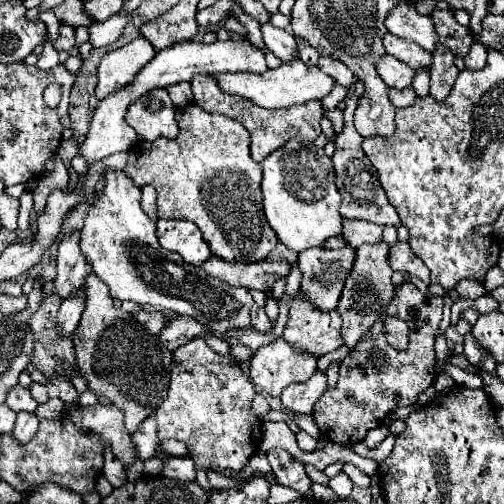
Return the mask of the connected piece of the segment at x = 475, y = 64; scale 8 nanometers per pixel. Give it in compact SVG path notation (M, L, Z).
M472 42L472 46L470 46L470 52L464 56L464 64L466 64L466 68L470 68L470 70L480 70L480 68L484 68L484 64L486 64L486 46L484 44L480 44L480 42Z

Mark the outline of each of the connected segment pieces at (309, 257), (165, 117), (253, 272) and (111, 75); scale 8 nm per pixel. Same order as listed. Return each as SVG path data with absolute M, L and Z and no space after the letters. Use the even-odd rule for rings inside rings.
M342 236L338 238L330 238L326 242L326 248L342 248L342 250L326 250L326 248L308 248L306 252L298 254L298 268L302 272L302 280L300 280L300 292L304 294L306 300L310 300L310 304L316 304L318 310L322 312L330 312L336 308L338 300L340 300L340 292L342 286L350 274L350 266L354 264L354 248L346 246L346 240Z
M154 88L134 100L126 112L126 122L136 130L140 140L176 138L178 124L174 120L174 104L164 88Z
M212 256L208 262L202 264L202 268L208 272L208 276L216 276L232 286L244 286L248 290L260 290L266 292L266 288L272 288L276 280L282 280L290 274L288 262L226 262L218 256Z
M138 36L126 46L108 52L98 68L98 100L104 100L112 92L118 92L132 84L134 74L138 74L154 56L156 48L144 36Z

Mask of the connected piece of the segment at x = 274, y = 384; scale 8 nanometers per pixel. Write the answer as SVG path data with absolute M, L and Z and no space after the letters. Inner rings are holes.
M276 338L272 344L258 348L258 352L254 354L252 362L250 362L250 380L268 396L280 396L282 390L290 384L296 382L306 382L314 372L316 372L316 358L314 356L306 356L306 354L298 354L296 350L292 350L284 338Z

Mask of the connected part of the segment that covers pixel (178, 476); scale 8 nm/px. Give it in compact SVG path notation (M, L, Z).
M170 456L164 462L164 476L170 476L178 482L194 482L196 480L196 468L194 462L186 456Z

